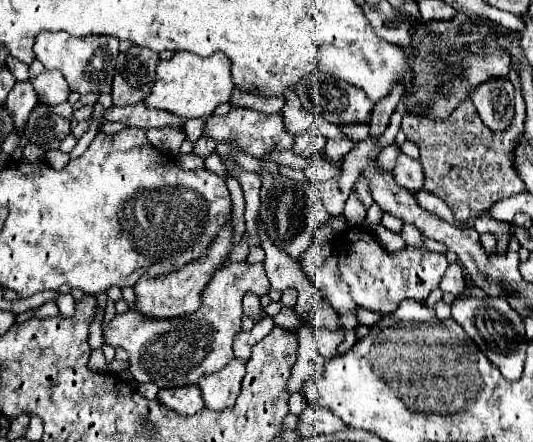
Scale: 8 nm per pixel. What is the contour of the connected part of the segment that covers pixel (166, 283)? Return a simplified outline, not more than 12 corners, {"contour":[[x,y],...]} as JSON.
{"contour":[[230,221],[206,257],[134,285],[134,311],[150,319],[194,313],[232,249]]}

